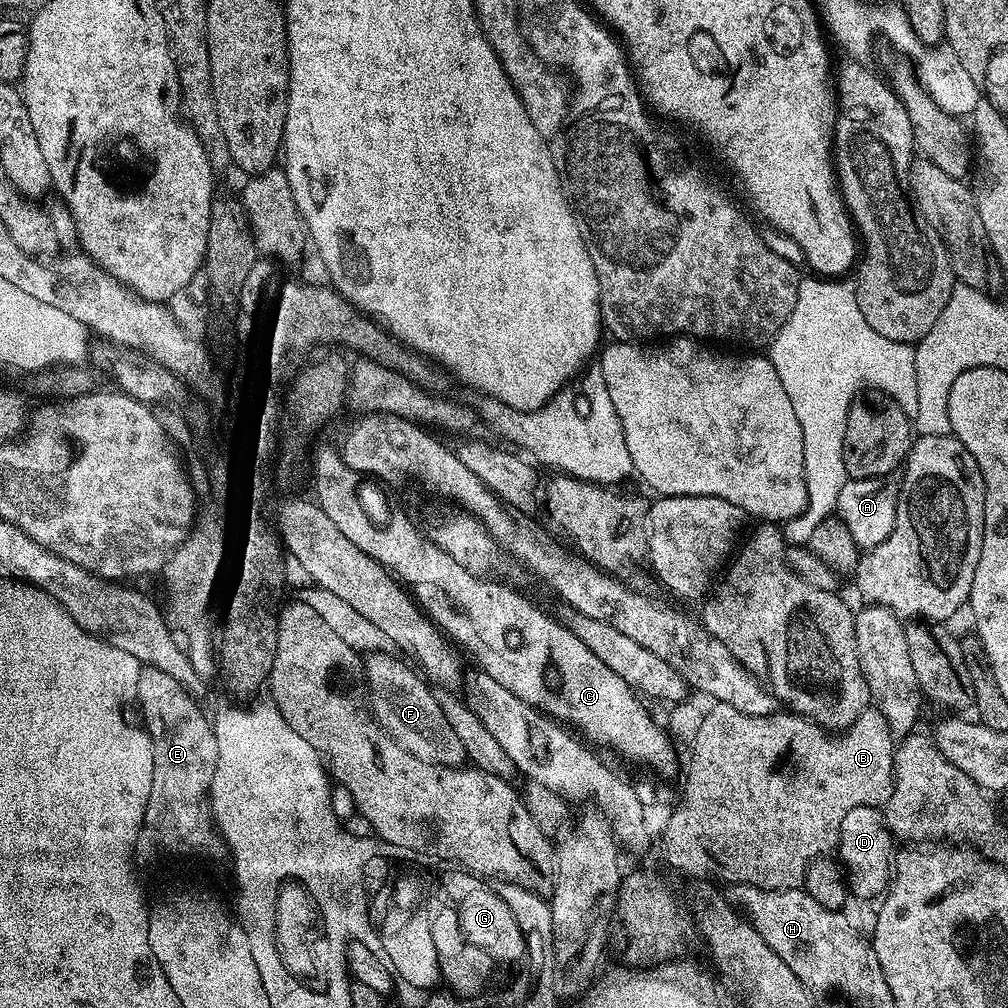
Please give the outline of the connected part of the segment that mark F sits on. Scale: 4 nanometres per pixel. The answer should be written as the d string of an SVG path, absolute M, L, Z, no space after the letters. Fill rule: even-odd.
M372 654L363 661L362 676L366 681L368 703L372 705L372 713L375 714L380 727L396 741L397 744L414 754L419 760L425 760L431 764L445 764L448 768L454 768L465 763L466 757L462 742L455 736L454 730L448 724L445 709L432 697L433 689L417 673L411 672L395 655Z

